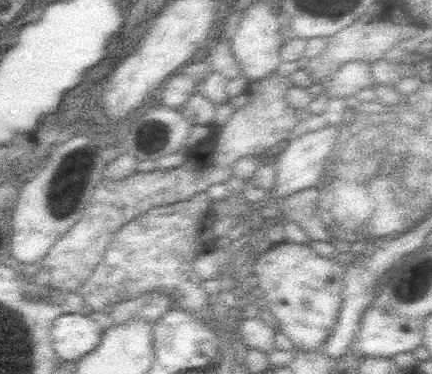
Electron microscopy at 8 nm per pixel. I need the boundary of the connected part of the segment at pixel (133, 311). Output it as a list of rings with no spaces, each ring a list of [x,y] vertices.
[[[149,292],[135,300],[133,298],[123,300],[113,310],[115,326],[124,326],[125,322],[129,322],[131,318],[143,318],[145,322],[157,322],[163,314],[169,312],[171,304],[177,304],[175,298],[171,302],[169,296],[161,294],[161,292]]]

